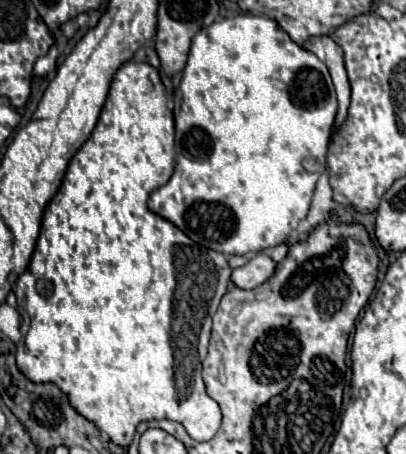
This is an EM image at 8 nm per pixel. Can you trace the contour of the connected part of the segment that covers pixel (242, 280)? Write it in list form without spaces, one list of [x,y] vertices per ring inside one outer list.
[[[258,253],[246,265],[234,269],[230,281],[240,289],[256,289],[272,275],[274,267],[276,263],[266,253]]]

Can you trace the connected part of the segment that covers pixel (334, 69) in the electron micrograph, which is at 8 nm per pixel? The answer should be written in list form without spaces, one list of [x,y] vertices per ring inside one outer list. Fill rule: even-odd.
[[[310,37],[304,47],[308,51],[312,51],[320,61],[324,61],[330,69],[334,87],[336,87],[336,95],[338,95],[338,115],[336,115],[336,125],[332,129],[332,133],[336,133],[342,127],[342,121],[346,119],[348,113],[348,105],[350,105],[350,83],[348,83],[348,75],[346,75],[346,67],[344,67],[344,53],[342,47],[336,45],[330,37]]]

